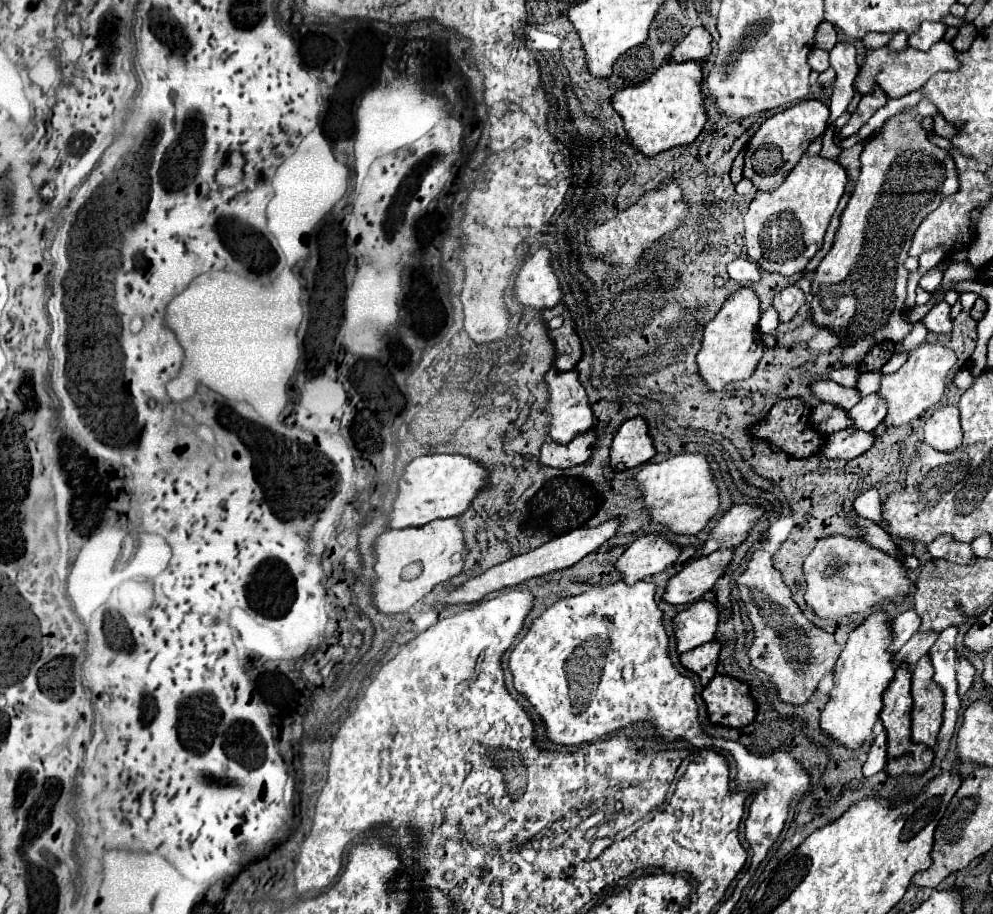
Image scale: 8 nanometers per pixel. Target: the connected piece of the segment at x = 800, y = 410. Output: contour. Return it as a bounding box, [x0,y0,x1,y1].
[751,399,827,457]

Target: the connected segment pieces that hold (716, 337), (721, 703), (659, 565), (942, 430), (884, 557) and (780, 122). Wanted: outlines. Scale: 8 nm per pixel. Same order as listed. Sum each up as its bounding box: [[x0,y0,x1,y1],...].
[[697,287,765,391],[703,675,757,727],[617,533,683,585],[925,405,963,451],[805,535,909,621],[743,99,829,191]]

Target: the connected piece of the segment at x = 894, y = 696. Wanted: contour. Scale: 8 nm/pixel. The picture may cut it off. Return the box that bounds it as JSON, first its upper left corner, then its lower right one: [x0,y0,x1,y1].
[883,663,933,775]

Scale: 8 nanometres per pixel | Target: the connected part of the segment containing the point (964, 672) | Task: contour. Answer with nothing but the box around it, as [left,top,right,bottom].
[957,657,975,695]

